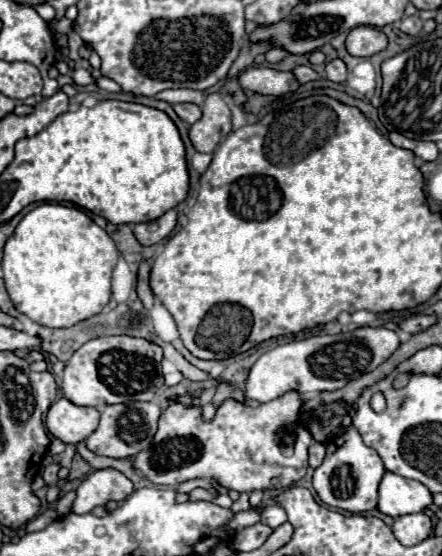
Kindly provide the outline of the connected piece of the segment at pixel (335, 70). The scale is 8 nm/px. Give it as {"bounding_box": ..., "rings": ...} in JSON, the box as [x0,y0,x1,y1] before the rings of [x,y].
{"bounding_box":[325,58,347,84],"rings":[[[339,58],[331,60],[331,62],[325,66],[325,72],[327,72],[327,78],[329,78],[331,82],[343,84],[345,78],[347,78],[347,68],[345,68],[343,60],[339,60]]]}

